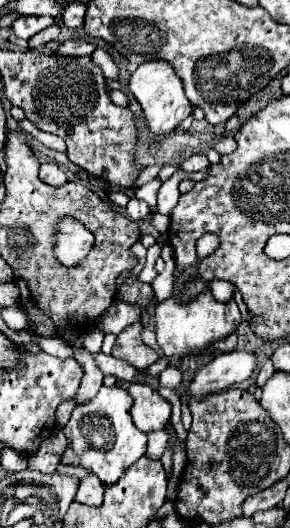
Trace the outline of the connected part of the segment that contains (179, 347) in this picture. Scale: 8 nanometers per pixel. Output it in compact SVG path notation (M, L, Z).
M208 290L200 296L192 298L188 304L180 302L176 298L168 298L156 306L156 334L158 334L158 346L164 357L144 369L145 374L151 377L159 376L167 367L170 356L188 356L190 350L204 350L210 342L218 338L226 338L232 334L240 324L240 310L234 300L218 302Z

